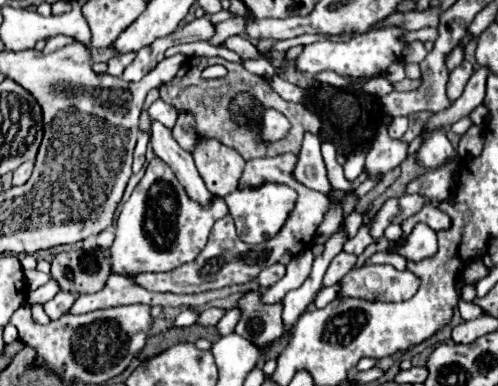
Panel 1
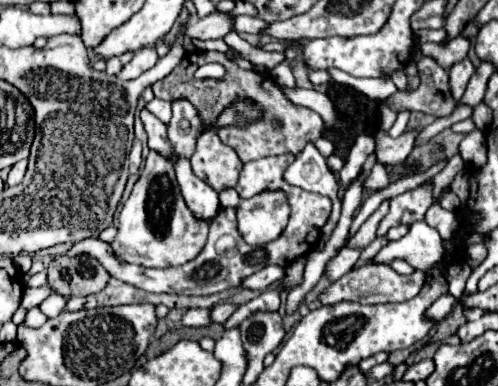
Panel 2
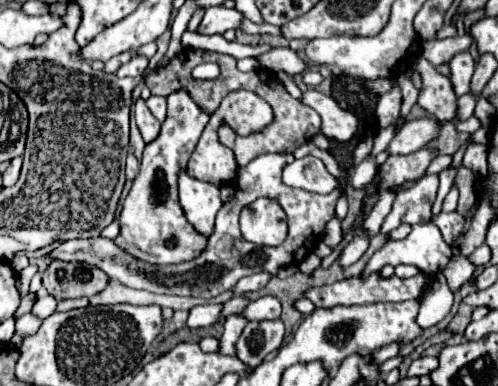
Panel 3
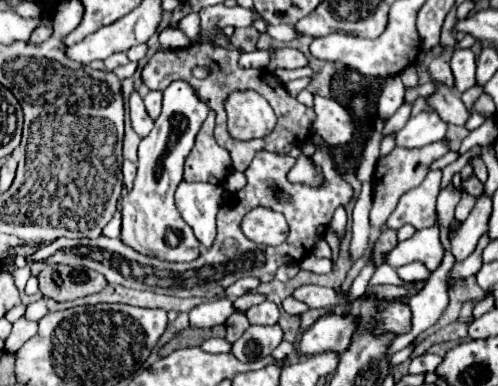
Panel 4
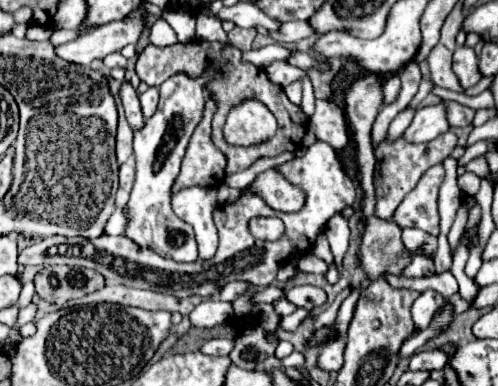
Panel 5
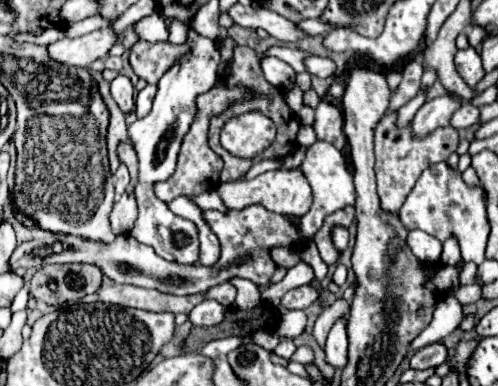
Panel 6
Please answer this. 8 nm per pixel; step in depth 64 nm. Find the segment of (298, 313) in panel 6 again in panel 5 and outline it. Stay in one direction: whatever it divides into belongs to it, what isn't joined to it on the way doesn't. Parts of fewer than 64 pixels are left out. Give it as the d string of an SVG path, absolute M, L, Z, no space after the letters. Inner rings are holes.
M298 308L294 314L290 314L290 316L282 316L282 320L280 320L280 326L284 328L284 330L296 330L300 324L302 324L302 320L308 316L308 312L304 310L304 308Z

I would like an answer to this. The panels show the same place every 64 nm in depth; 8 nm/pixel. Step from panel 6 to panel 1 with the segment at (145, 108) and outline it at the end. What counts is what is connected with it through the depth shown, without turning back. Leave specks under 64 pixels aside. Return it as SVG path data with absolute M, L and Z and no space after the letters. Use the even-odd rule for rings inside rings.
M156 100L152 106L150 106L150 110L148 110L148 114L154 118L154 120L158 120L158 122L162 122L166 128L174 128L174 124L176 124L176 118L178 118L178 112L176 112L176 108L172 108L170 104L166 104L166 102L162 102L162 100Z

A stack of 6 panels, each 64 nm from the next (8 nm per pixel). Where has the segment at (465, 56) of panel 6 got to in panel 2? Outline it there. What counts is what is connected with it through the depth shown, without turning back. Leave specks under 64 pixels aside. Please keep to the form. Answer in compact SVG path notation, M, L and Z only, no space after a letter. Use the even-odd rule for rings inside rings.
M464 58L462 62L458 62L450 68L450 92L452 92L454 100L460 100L472 74L474 74L474 66L468 58Z

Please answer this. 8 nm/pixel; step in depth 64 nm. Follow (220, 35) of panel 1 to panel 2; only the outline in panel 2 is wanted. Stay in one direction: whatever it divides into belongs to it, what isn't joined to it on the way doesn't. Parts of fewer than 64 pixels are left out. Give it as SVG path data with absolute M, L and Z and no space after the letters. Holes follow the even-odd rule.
M234 16L232 18L232 30L234 32L260 34L260 28L264 28L264 20L256 18L256 16Z

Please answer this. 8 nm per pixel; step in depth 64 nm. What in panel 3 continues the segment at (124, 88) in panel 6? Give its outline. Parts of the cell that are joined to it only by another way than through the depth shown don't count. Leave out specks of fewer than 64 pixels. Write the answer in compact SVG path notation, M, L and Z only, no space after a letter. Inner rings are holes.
M144 100L134 102L134 116L136 116L136 124L138 124L138 128L140 128L142 136L144 136L144 142L150 144L152 140L156 140L158 134L160 134L160 126L162 124L160 124L160 120L156 120L152 116L152 112L144 104Z

